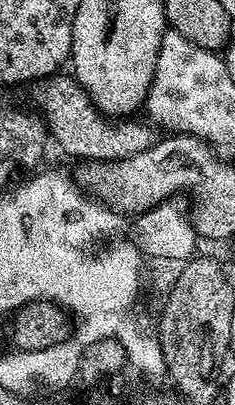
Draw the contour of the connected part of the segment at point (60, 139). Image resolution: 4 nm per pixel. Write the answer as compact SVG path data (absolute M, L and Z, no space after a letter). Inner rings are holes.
M53 75L43 82L44 87L38 93L38 101L35 108L44 119L44 124L48 126L49 138L64 153L69 153L72 157L81 157L84 163L89 161L121 161L135 153L146 151L154 147L158 140L158 129L155 124L144 121L132 121L136 119L117 119L112 115L101 113L99 107L92 104L90 95L79 83L75 76Z

